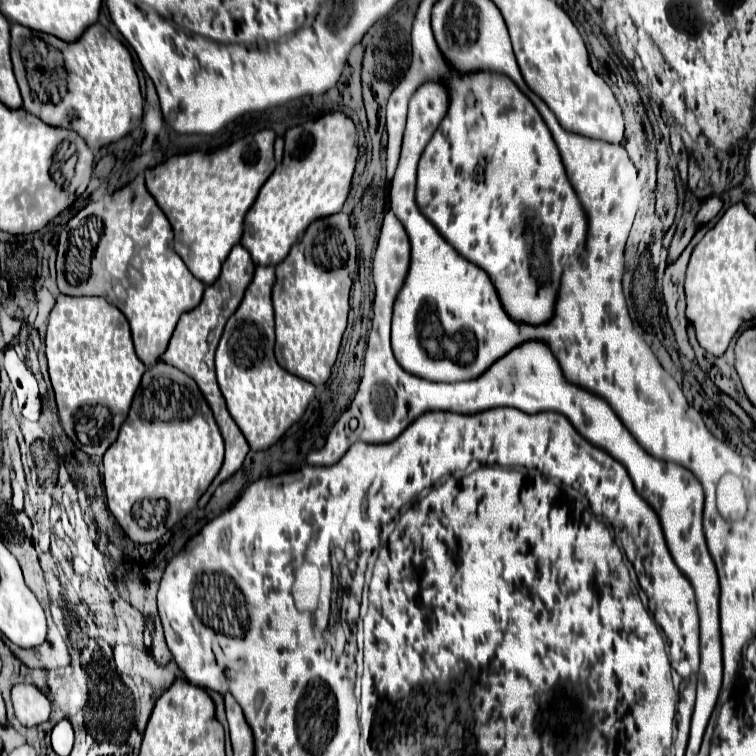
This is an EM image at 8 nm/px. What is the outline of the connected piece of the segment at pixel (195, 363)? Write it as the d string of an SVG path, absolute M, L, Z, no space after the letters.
M236 244L232 248L232 252L228 254L228 258L224 260L222 264L222 272L218 276L218 280L214 284L210 284L202 296L202 302L190 310L190 312L184 312L178 320L178 326L170 338L170 344L166 348L166 352L160 356L160 362L166 362L166 364L172 364L176 366L178 370L182 370L184 374L188 374L200 388L200 392L204 394L208 406L212 408L214 412L214 420L222 432L222 438L224 438L224 444L226 444L226 458L224 458L224 464L222 464L222 470L218 472L218 476L214 478L214 482L210 484L210 488L206 490L206 494L200 498L200 508L206 506L206 502L210 500L210 496L214 494L214 490L218 488L218 484L222 484L226 478L230 478L244 462L246 454L248 454L248 442L246 438L242 436L240 428L236 426L236 422L232 420L230 412L226 410L226 404L224 404L224 396L216 384L216 372L214 372L214 352L216 352L216 346L218 346L218 340L222 336L222 330L224 330L224 324L226 320L236 312L236 308L240 306L242 302L242 296L250 284L254 276L254 264L252 264L252 258L248 254L246 248L242 248L240 244Z

